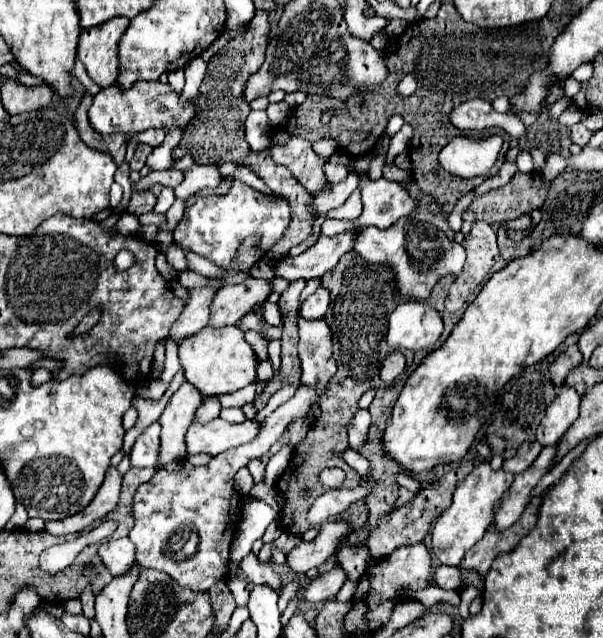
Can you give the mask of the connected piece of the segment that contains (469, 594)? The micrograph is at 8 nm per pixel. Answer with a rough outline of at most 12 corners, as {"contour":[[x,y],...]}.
{"contour":[[472,586],[463,590],[460,610],[460,620],[468,616],[468,606],[481,592]]}

